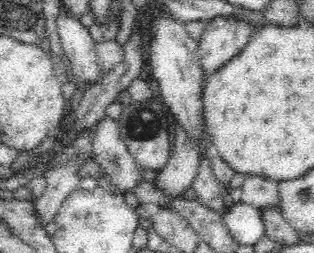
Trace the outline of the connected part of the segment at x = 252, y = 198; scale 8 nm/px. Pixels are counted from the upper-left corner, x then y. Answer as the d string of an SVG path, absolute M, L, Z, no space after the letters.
M247 175L243 182L241 201L257 208L279 205L277 182L257 175Z

